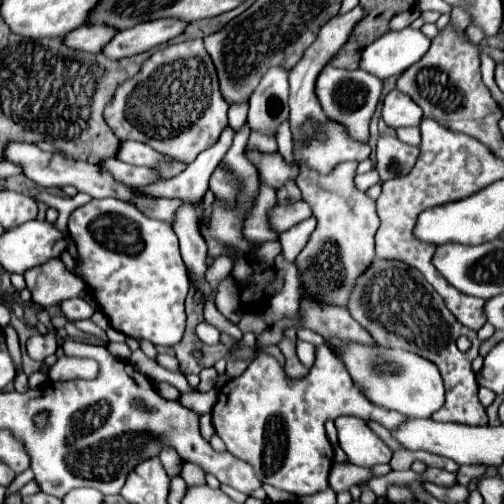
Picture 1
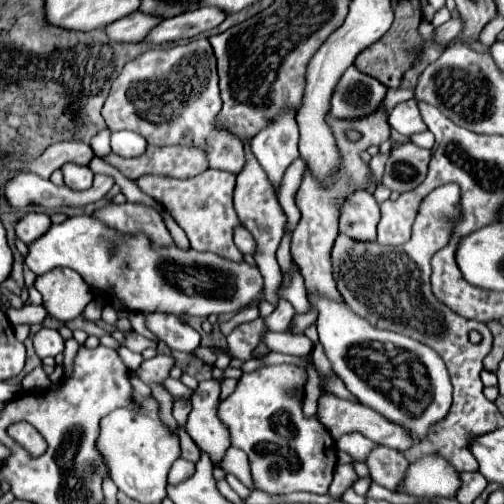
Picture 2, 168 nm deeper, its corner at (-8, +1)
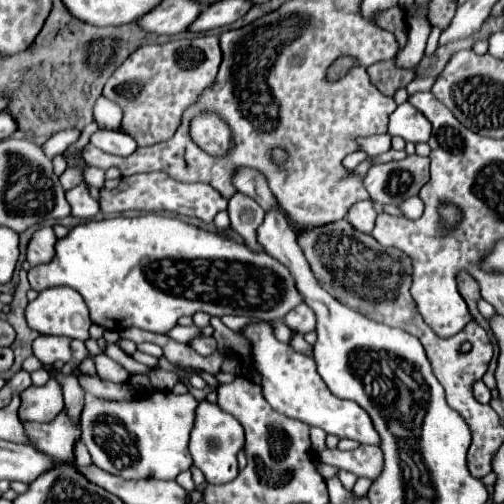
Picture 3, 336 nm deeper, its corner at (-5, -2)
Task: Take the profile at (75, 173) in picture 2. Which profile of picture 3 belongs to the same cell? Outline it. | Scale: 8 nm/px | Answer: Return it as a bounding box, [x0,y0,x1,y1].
[65,184,99,220]

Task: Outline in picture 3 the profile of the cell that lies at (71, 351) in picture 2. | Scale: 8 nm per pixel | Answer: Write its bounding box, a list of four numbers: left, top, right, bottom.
[19,380,63,422]

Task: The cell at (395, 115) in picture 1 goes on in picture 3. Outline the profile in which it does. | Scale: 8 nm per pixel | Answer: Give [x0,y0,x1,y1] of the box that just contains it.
[389,102,431,142]

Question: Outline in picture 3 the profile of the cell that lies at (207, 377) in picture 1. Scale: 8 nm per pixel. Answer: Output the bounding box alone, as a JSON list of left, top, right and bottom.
[189,400,245,484]

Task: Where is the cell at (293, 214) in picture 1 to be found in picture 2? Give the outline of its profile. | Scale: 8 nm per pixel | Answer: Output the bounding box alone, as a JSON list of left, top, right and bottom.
[234,139,288,303]

